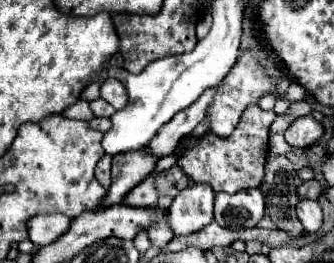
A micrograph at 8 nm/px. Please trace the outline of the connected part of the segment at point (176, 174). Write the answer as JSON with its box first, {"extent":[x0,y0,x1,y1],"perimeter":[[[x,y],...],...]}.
{"extent":[155,165,189,209],"perimeter":[[[175,165],[167,171],[161,171],[155,177],[155,185],[157,185],[157,193],[159,193],[159,205],[163,209],[169,209],[169,205],[173,203],[173,197],[177,197],[177,193],[189,185],[189,177],[185,175],[185,171],[181,167]]]}

